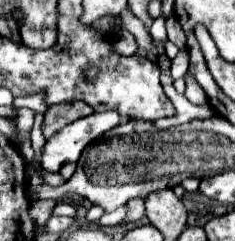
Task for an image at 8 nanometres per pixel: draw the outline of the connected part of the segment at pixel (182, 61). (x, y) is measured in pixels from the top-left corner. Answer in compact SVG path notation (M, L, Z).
M179 51L177 57L171 61L171 77L173 79L185 77L187 67L189 67L189 55L187 55L187 51Z

